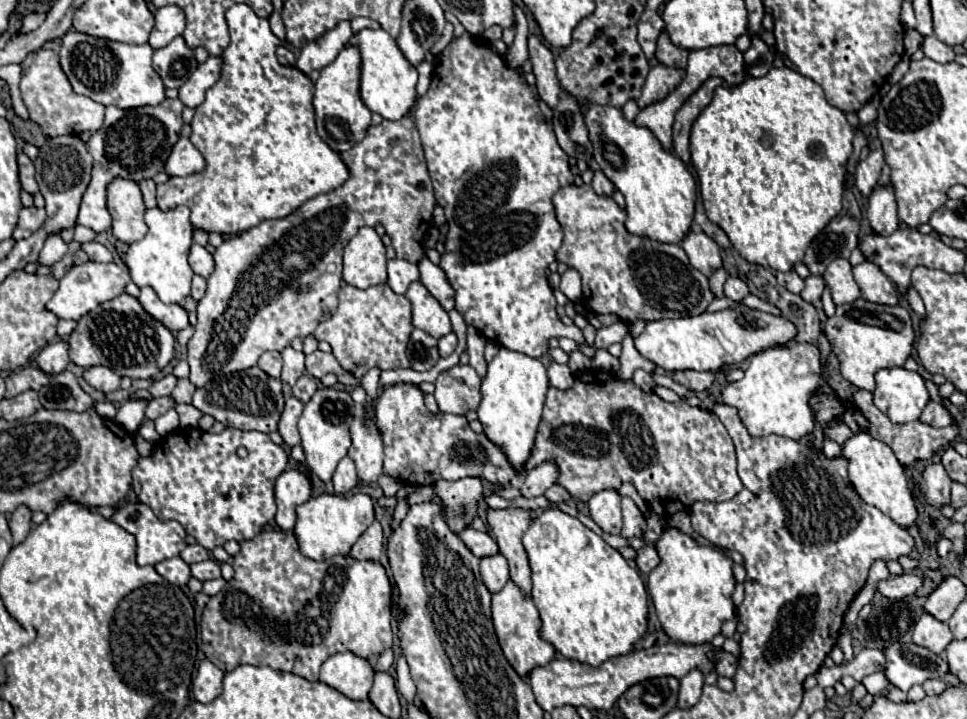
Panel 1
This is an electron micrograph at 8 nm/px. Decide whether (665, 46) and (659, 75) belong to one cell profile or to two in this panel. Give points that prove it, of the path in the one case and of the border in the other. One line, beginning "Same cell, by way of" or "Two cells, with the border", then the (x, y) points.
Two cells, with the border (656, 63), (669, 66), (670, 68), (685, 69)

